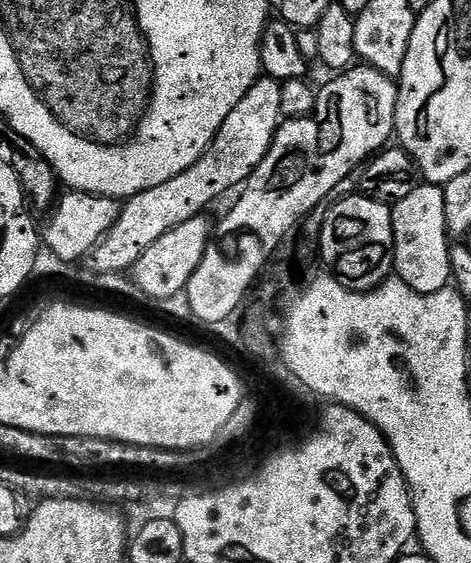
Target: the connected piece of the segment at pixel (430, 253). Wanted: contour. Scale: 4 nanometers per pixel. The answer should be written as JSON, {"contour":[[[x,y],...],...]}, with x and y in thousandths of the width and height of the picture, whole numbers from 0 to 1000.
{"contour":[[[896,325],[875,346],[837,361],[830,396],[837,412],[841,492],[896,524],[915,524],[919,519],[947,513],[960,499],[962,481],[958,426],[945,391],[945,352],[938,332]]]}

